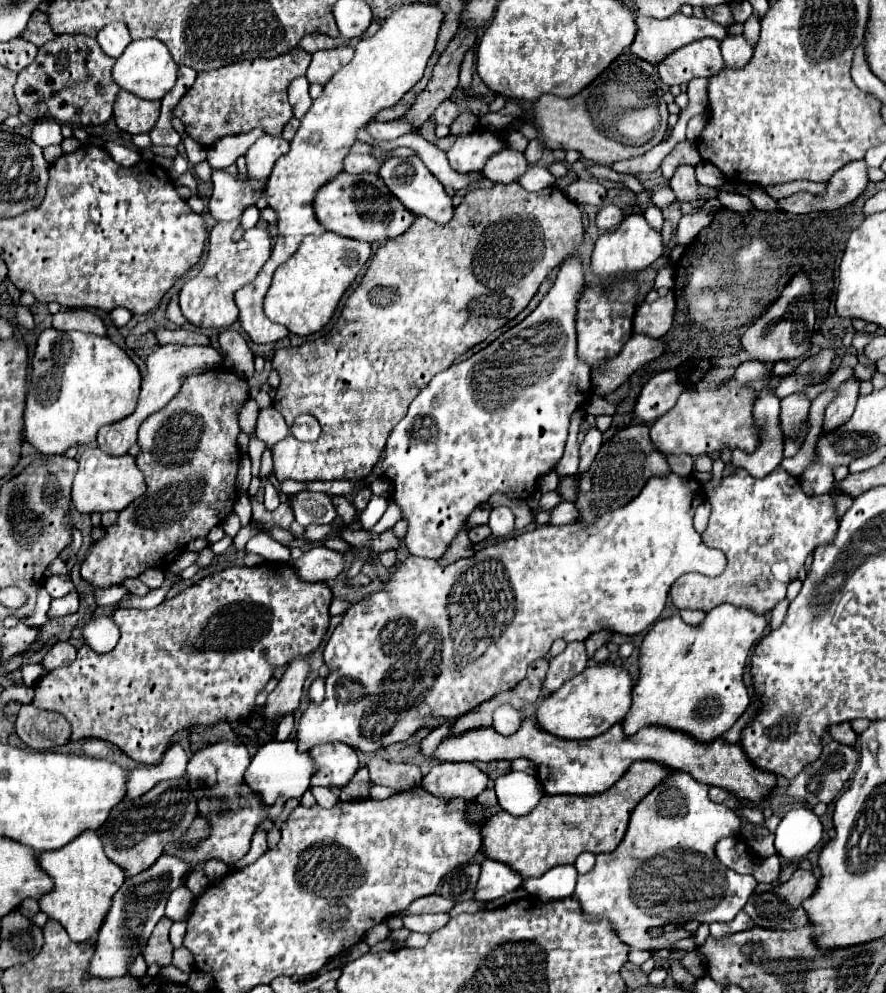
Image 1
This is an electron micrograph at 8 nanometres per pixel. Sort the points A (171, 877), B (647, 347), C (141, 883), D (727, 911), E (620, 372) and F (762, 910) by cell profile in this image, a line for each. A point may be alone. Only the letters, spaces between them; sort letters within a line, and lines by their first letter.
A C
B E
D
F

